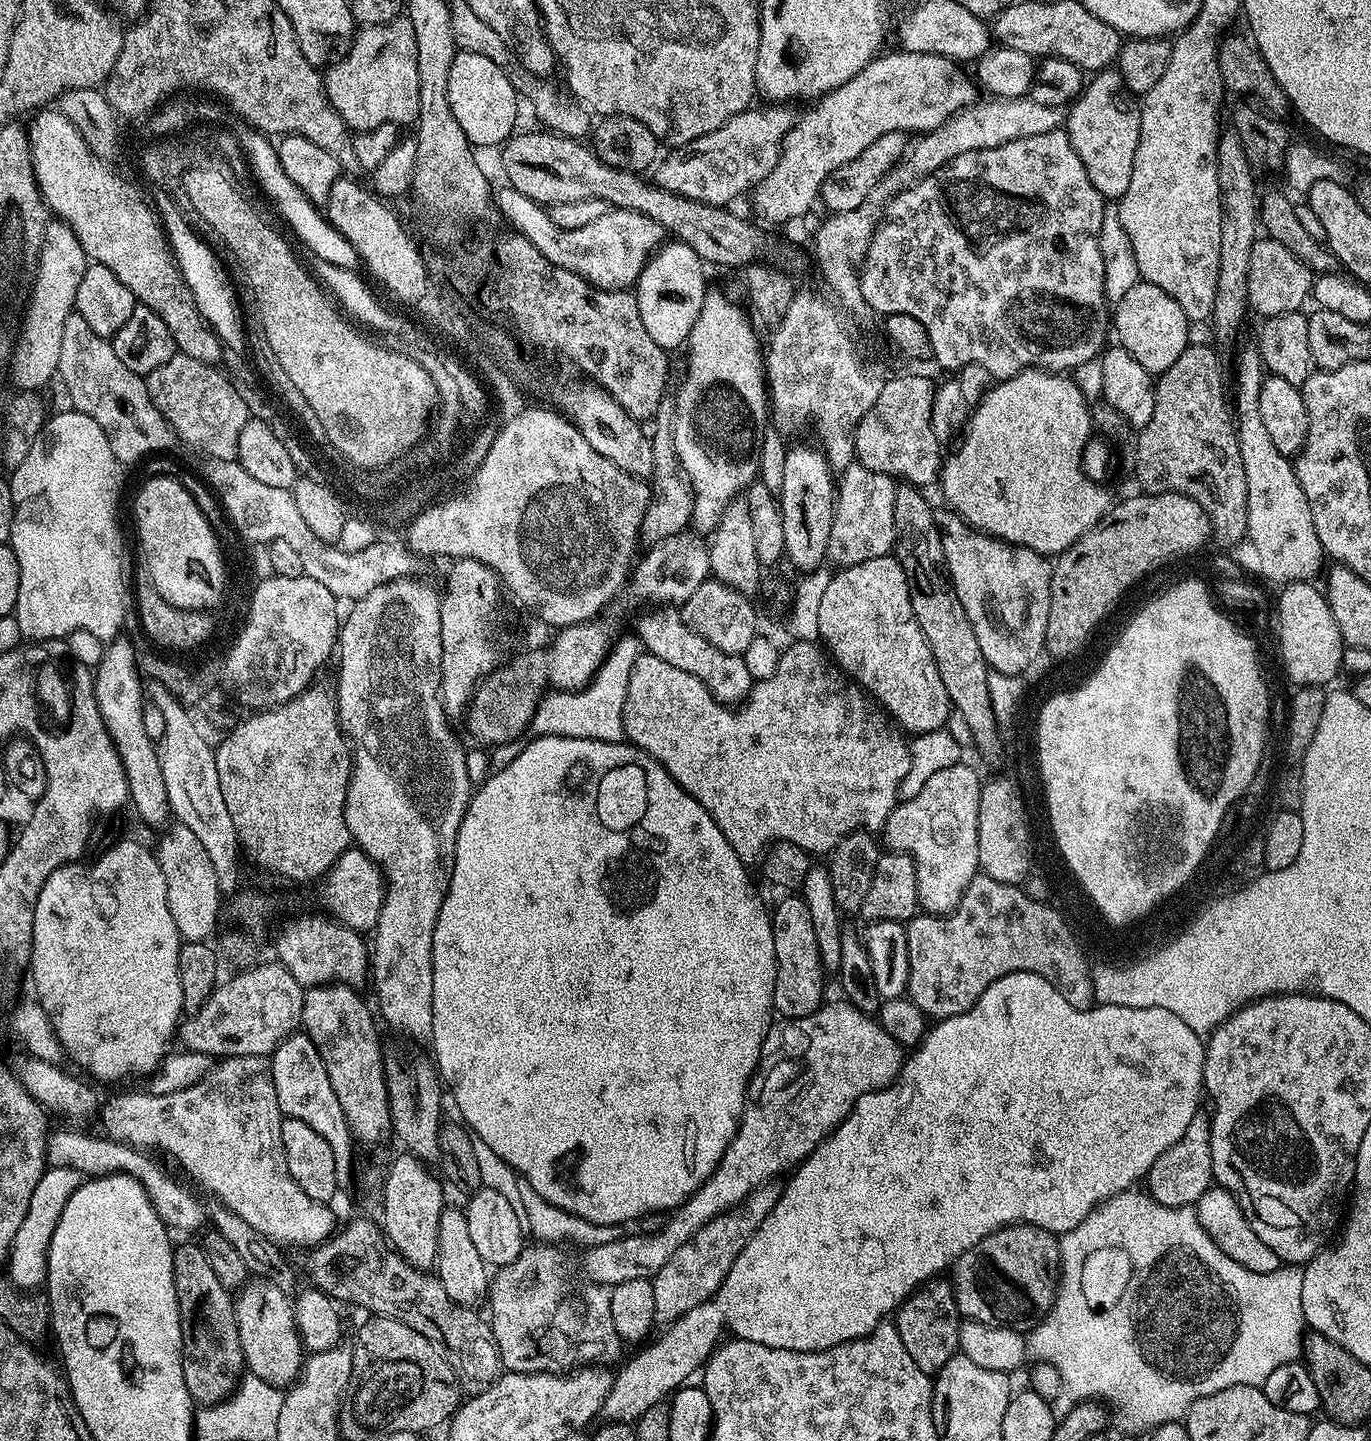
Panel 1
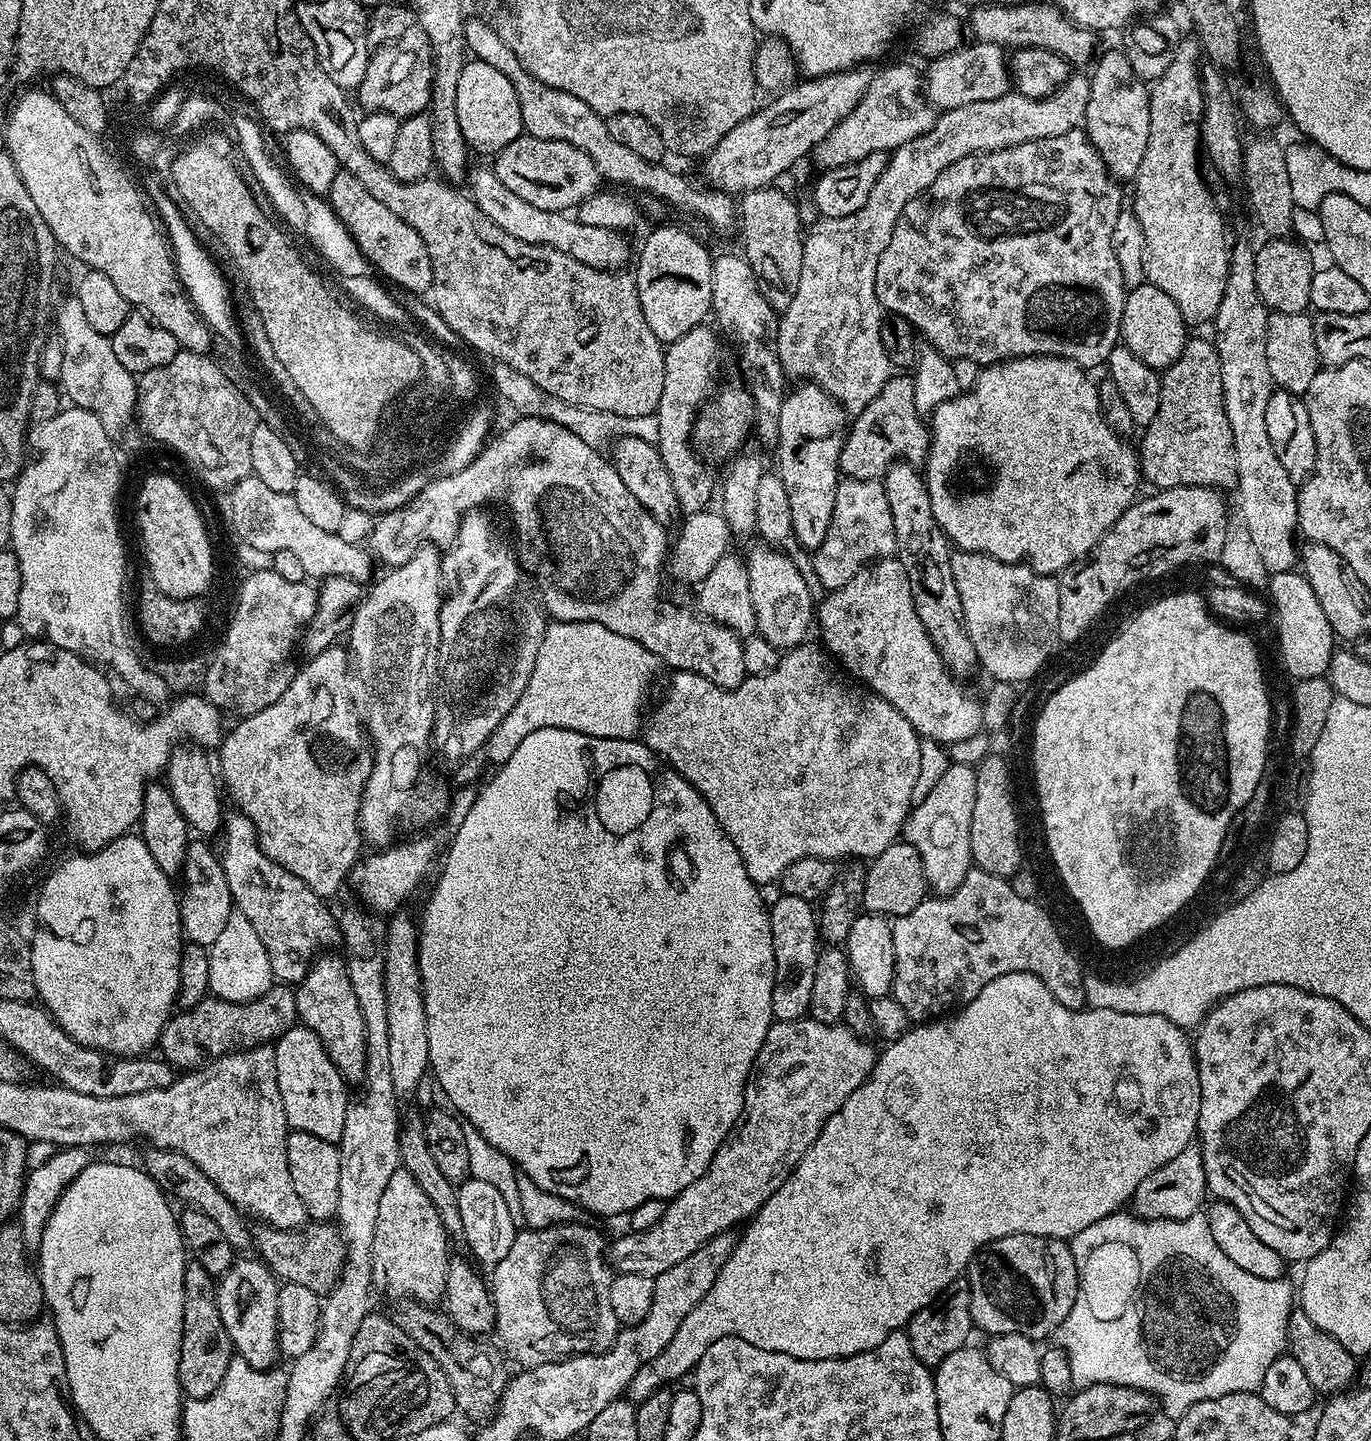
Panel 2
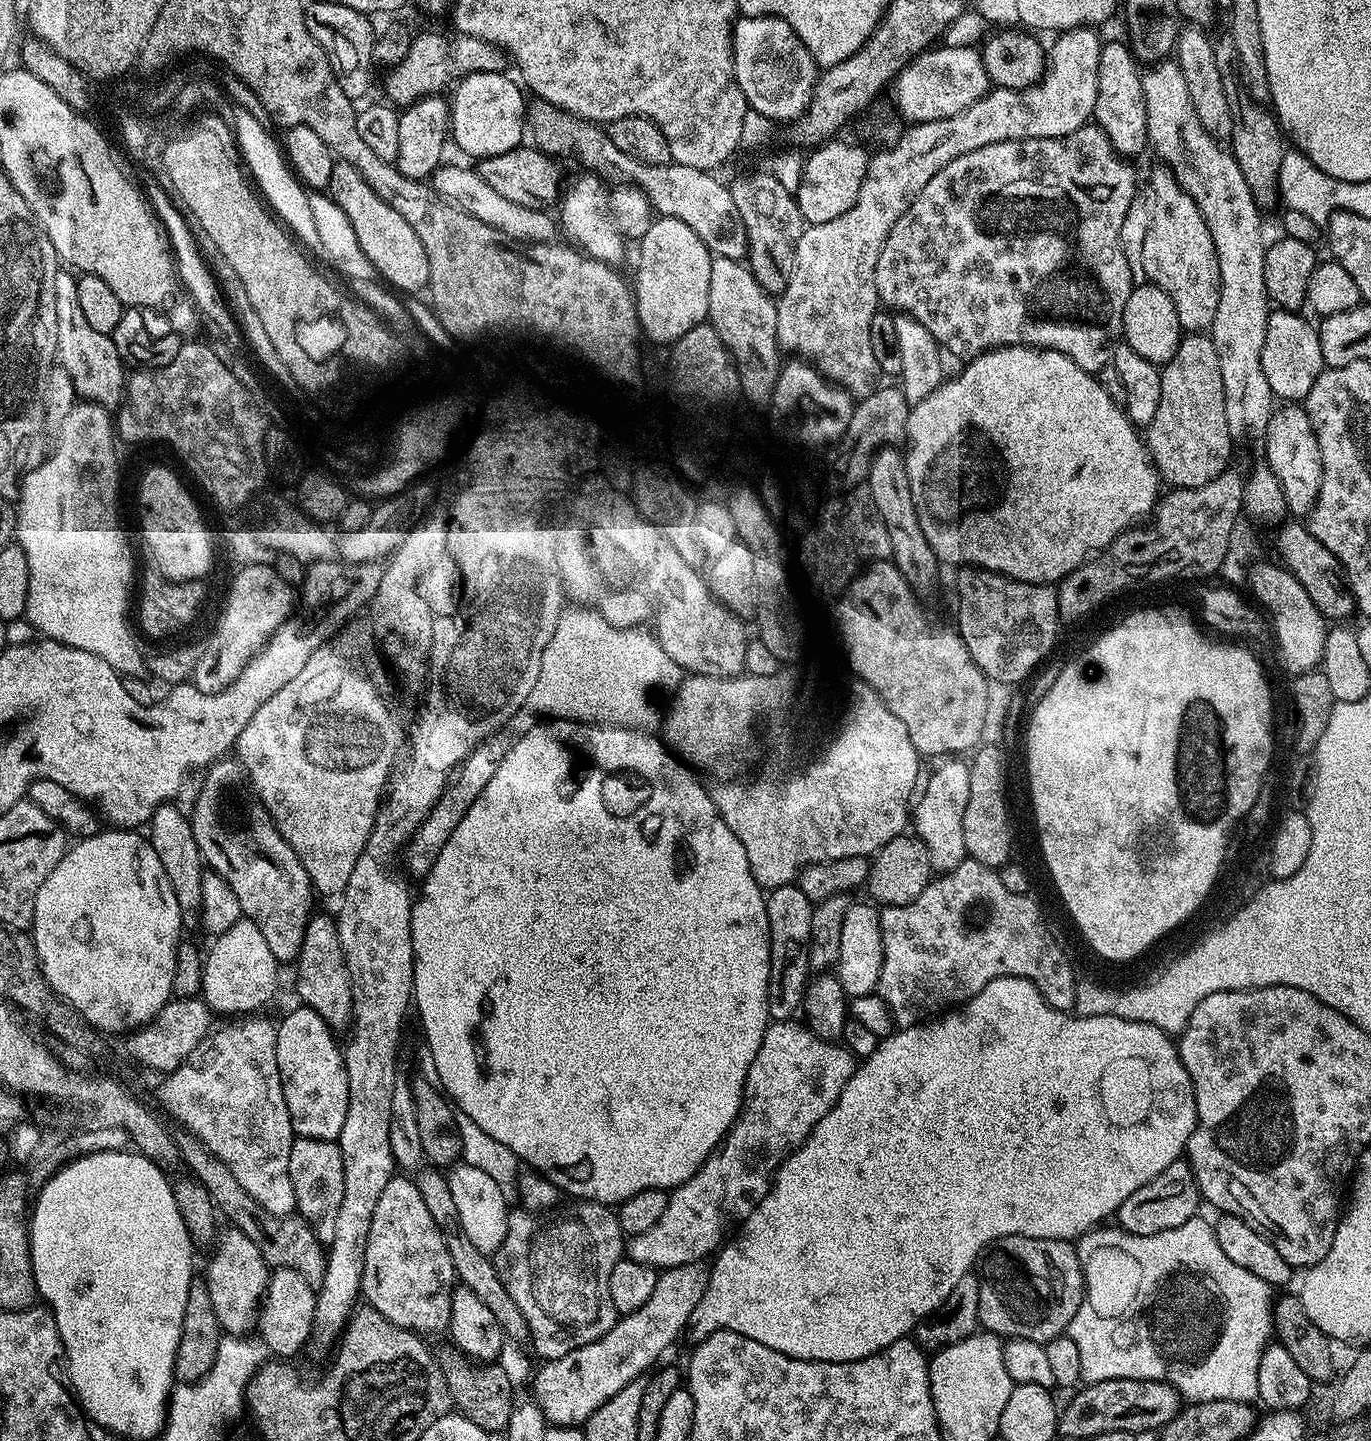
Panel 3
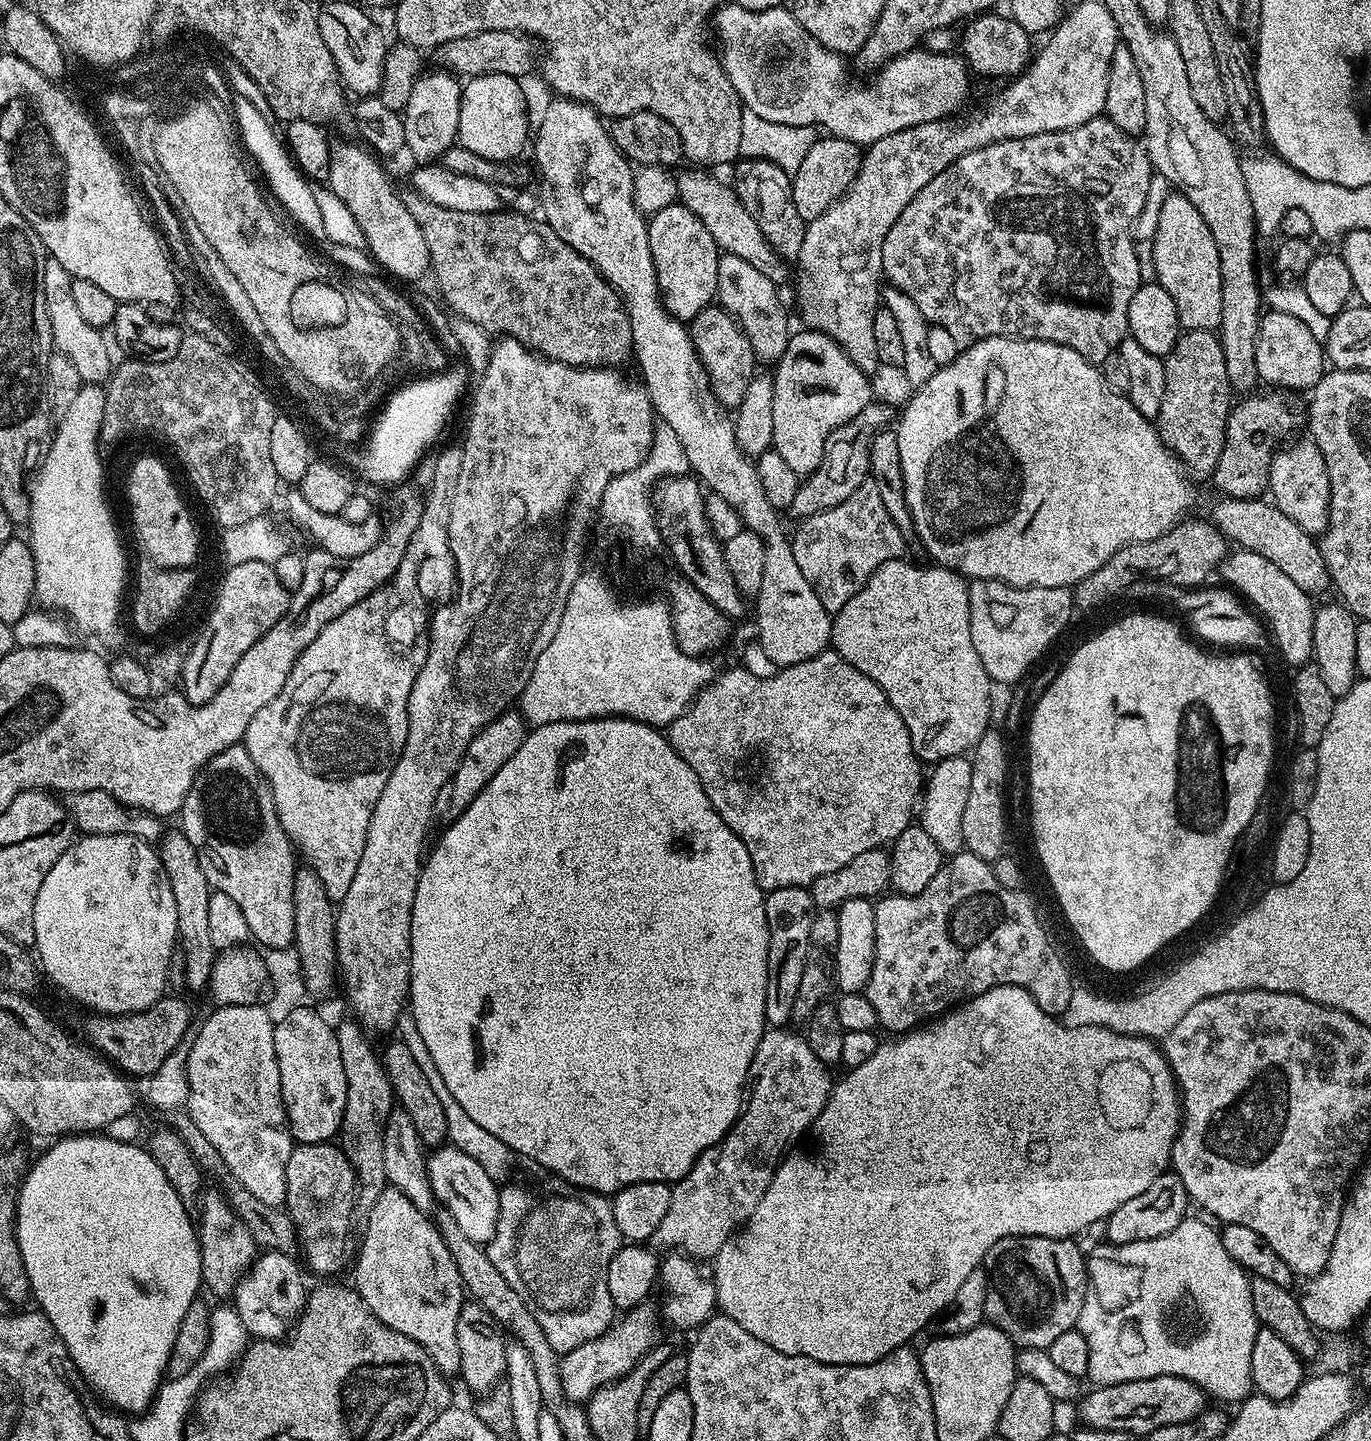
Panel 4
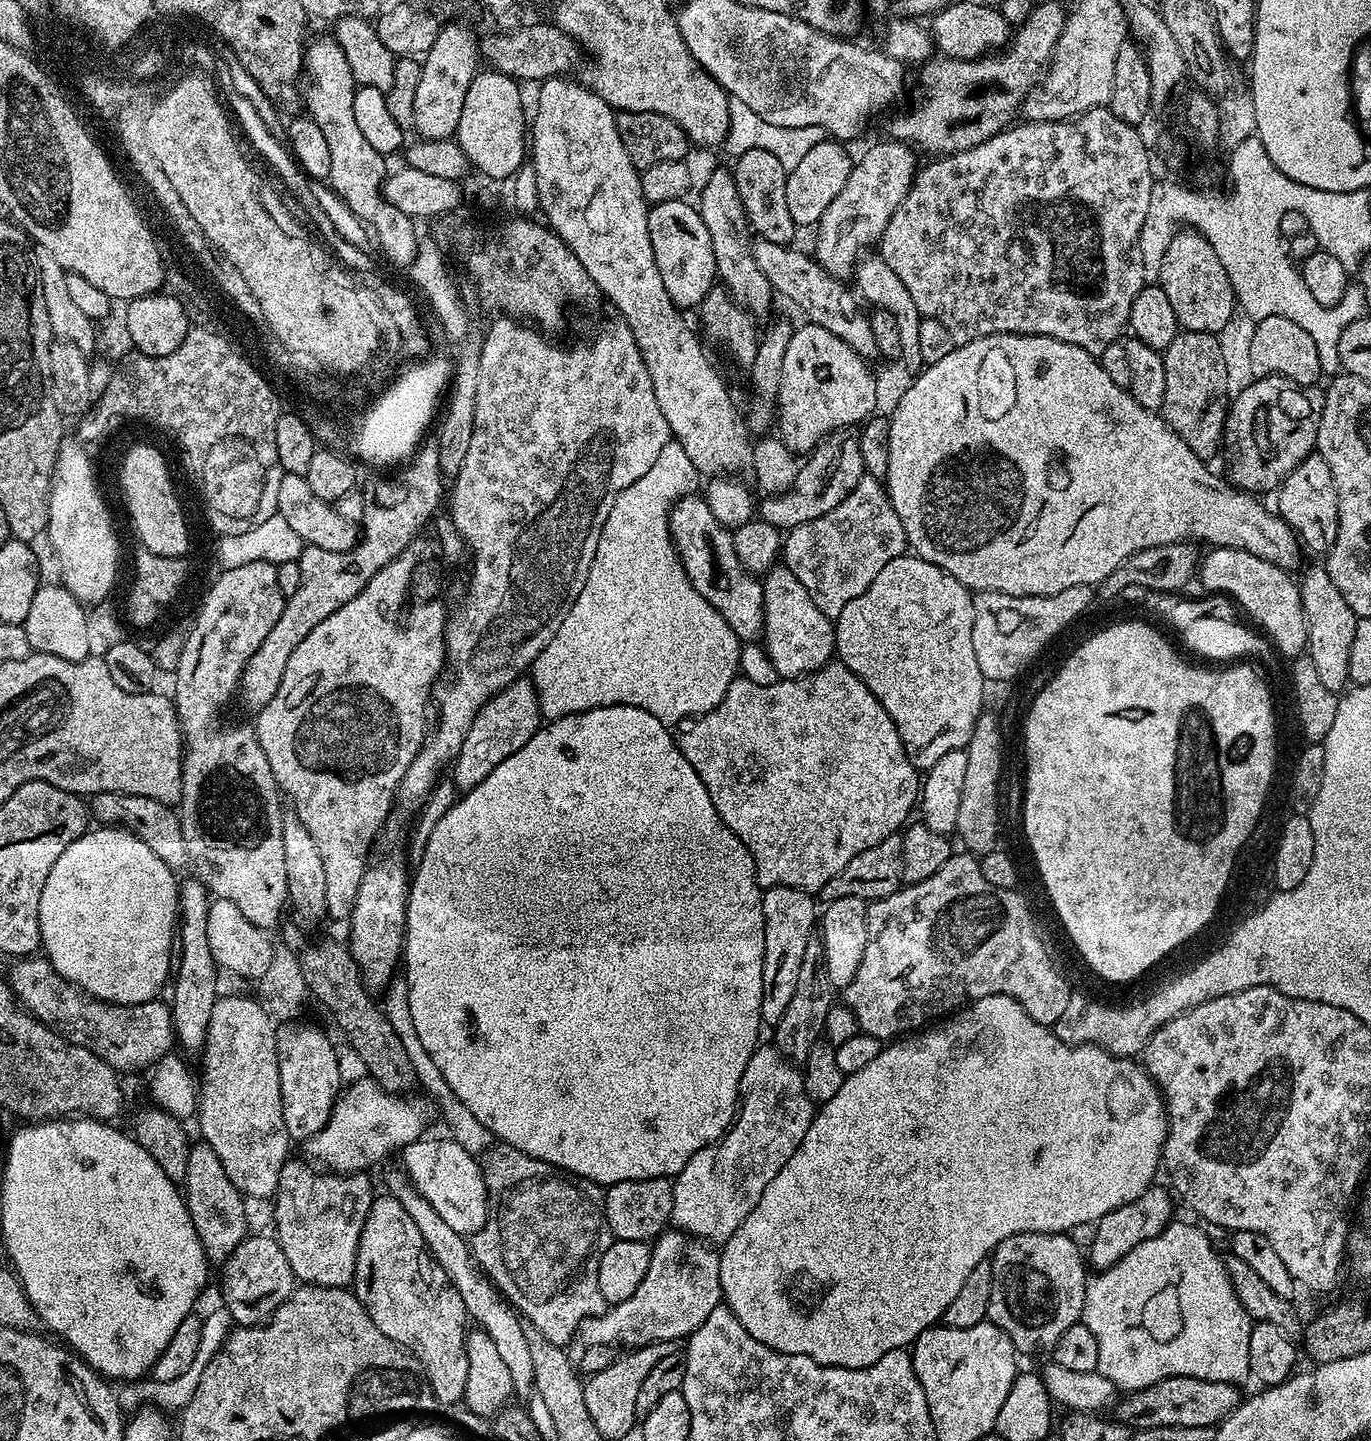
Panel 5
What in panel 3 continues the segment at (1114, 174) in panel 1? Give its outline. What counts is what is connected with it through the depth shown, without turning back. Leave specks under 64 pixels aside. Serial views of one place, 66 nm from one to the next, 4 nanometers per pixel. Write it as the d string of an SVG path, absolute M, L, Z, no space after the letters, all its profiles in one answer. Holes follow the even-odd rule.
M1112 40L1100 50L1098 70L1098 98L1094 113L1095 123L1110 138L1114 150L1125 158L1133 158L1145 147L1149 147L1147 136L1147 114L1144 91L1142 90L1141 65L1131 47L1120 40Z

